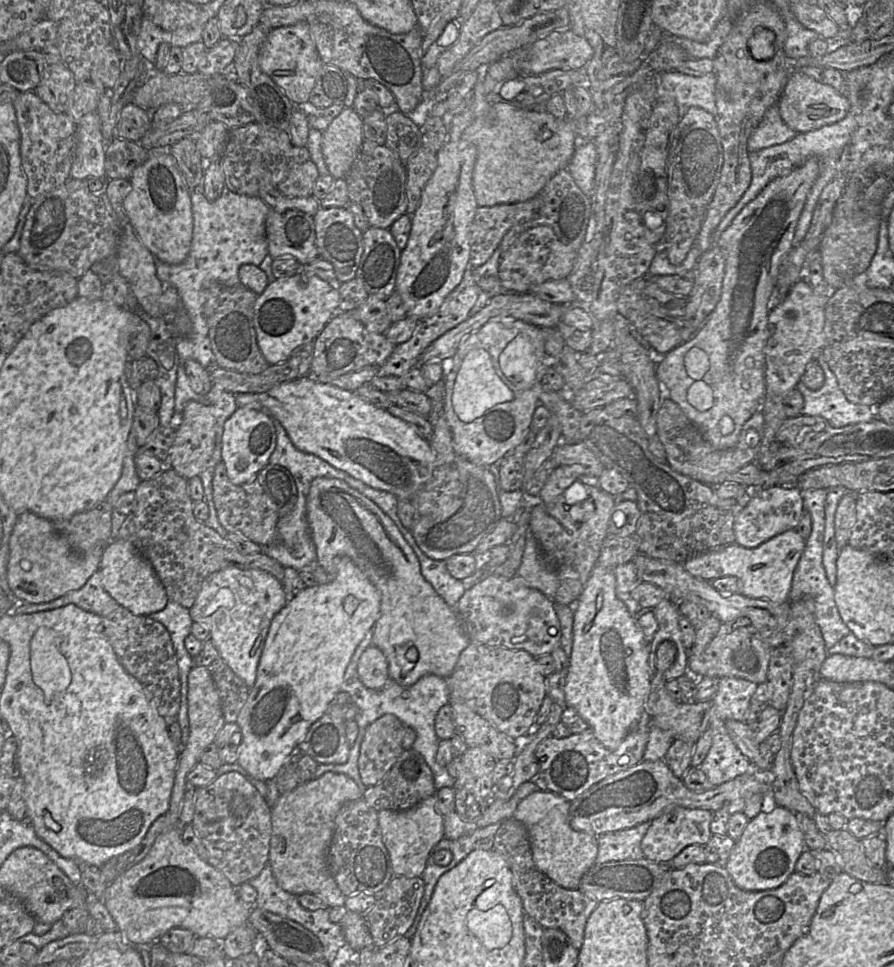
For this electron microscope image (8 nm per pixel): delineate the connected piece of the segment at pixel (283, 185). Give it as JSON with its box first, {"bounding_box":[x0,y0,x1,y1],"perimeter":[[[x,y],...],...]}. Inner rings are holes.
{"bounding_box":[276,160,319,197],"perimeter":[[[308,160],[294,166],[276,189],[287,197],[308,197],[312,195],[314,184],[319,176],[315,163]]]}

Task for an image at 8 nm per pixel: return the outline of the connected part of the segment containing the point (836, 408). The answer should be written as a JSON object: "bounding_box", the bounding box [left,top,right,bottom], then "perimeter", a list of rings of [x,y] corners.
{"bounding_box":[796,357,876,428],"perimeter":[[[820,357],[817,358],[817,362],[824,373],[823,385],[817,390],[810,390],[799,382],[796,387],[804,398],[801,415],[822,417],[833,428],[876,419],[874,407],[848,401],[827,362]]]}

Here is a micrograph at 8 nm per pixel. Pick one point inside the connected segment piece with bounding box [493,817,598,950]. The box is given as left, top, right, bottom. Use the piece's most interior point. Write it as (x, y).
(552, 906)

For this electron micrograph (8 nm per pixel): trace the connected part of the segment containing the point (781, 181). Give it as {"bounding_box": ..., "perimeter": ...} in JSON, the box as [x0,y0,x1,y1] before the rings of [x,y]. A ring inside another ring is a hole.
{"bounding_box":[655,158,819,450],"perimeter":[[[809,158],[787,175],[769,182],[733,219],[714,243],[725,256],[721,296],[716,307],[693,336],[657,359],[655,373],[665,397],[679,406],[716,450],[736,445],[744,423],[760,410],[766,396],[763,349],[769,337],[769,299],[781,265],[794,248],[797,221],[819,173],[819,161]],[[694,347],[703,350],[710,363],[704,377],[697,380],[708,384],[713,391],[713,405],[704,412],[694,409],[687,400],[687,392],[695,380],[686,372],[684,357]],[[724,415],[730,416],[735,423],[735,431],[726,436],[718,426]]]}

